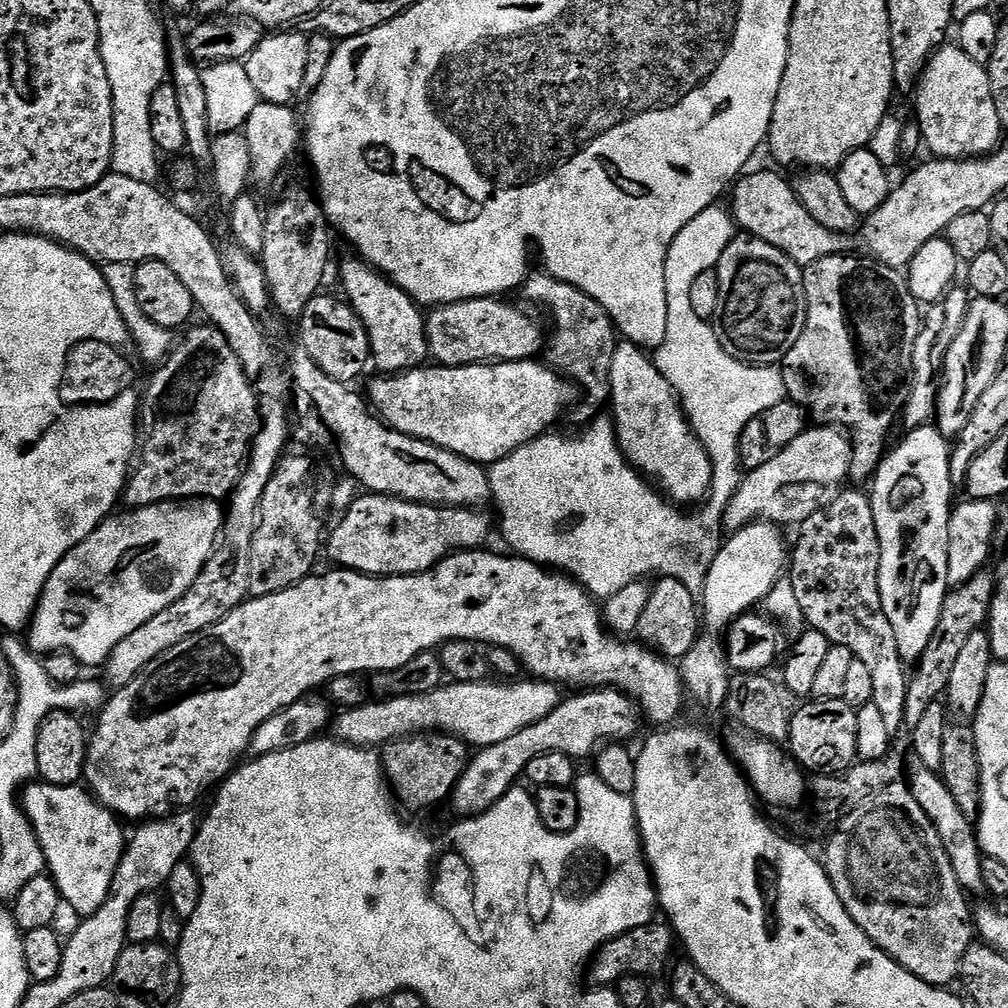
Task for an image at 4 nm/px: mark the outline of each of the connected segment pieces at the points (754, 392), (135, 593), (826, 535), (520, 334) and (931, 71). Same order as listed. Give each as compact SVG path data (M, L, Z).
M719 203L711 204L706 210L702 210L702 214L698 214L698 218L694 218L690 222L686 222L686 226L682 226L682 230L678 230L678 234L674 238L674 242L670 246L670 250L666 254L666 338L662 342L662 346L655 349L654 359L658 370L666 378L666 382L670 382L670 386L676 392L676 398L680 402L681 408L691 417L690 423L692 431L702 442L702 446L707 452L712 464L712 487L713 491L724 490L721 500L709 499L707 502L701 503L699 507L687 516L687 511L681 510L677 505L669 502L645 477L641 476L635 468L629 464L628 459L624 456L623 450L616 443L616 425L611 419L596 418L587 425L588 428L581 434L577 440L563 440L560 436L552 436L553 434L545 434L539 436L537 440L532 440L526 446L522 446L518 450L514 450L506 458L502 458L497 464L491 465L487 469L488 481L492 487L491 499L496 500L496 504L500 507L500 520L498 516L498 524L504 527L504 536L508 539L508 544L515 555L525 560L535 560L537 564L547 566L552 570L559 570L561 573L573 577L577 584L581 584L586 591L594 598L607 598L618 594L618 590L622 590L625 586L630 586L630 582L635 580L644 580L652 578L659 574L661 577L672 576L676 580L681 580L690 591L699 593L702 588L702 576L696 573L696 547L703 540L708 540L712 536L712 531L717 527L721 527L724 521L724 511L728 505L727 500L734 498L734 494L738 490L742 479L742 469L740 466L740 435L742 430L746 430L746 426L754 418L758 418L758 414L762 414L762 410L770 410L770 406L774 406L779 400L785 399L784 391L784 372L776 366L753 366L745 364L743 360L736 360L730 353L724 349L719 338L716 336L716 329L711 323L702 318L698 318L698 314L694 314L694 310L690 307L690 286L694 286L694 278L698 274L706 274L713 271L716 265L720 263L722 254L726 250L726 246L730 246L732 239L738 234L738 225L732 218L731 211L727 207L720 208Z
M169 500L163 504L151 504L148 508L133 508L122 512L105 520L81 544L71 548L58 562L58 566L54 566L50 578L44 584L40 600L36 603L36 611L32 613L30 627L26 632L26 643L33 652L37 654L69 652L74 654L74 658L78 658L81 666L103 665L106 657L114 650L114 646L118 646L118 642L122 642L122 638L130 638L130 634L134 634L134 630L138 630L138 626L146 626L146 622L150 622L150 618L154 618L154 614L162 614L162 610L166 610L175 600L186 594L186 590L192 585L194 578L198 578L202 566L212 557L218 544L218 537L224 527L226 515L225 509L215 500Z
M841 491L822 510L810 514L804 523L799 525L800 537L796 540L796 549L792 552L792 573L790 579L800 599L807 627L813 632L826 634L833 646L841 644L852 651L853 657L866 666L870 666L875 680L872 703L884 711L890 722L900 722L904 718L906 694L910 679L909 669L903 654L898 650L898 638L894 638L894 626L890 626L890 618L886 618L886 610L882 606L880 593L880 543L878 542L878 526L874 522L872 501L860 492Z
M485 298L433 307L424 322L431 359L446 368L533 359L537 355L536 351L545 347L545 329L540 329L539 322L530 313L506 301L504 298Z
M945 43L929 58L928 65L916 86L914 99L916 99L914 120L919 124L923 143L932 151L929 153L933 157L941 160L970 160L996 151L1001 143L1002 129L998 118L998 106L994 106L988 69L985 65L974 62L974 58L967 56L955 43Z

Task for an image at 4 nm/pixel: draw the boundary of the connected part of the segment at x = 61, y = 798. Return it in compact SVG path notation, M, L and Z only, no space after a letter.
M43 782L29 783L22 792L22 807L31 820L32 827L36 829L40 845L44 847L47 871L59 886L63 903L67 907L69 904L77 912L77 917L93 916L107 902L116 871L124 858L126 832L124 836L125 825L121 817L101 804L87 787L80 784L71 784L63 788Z

